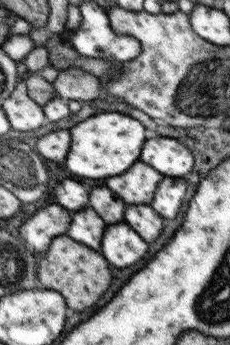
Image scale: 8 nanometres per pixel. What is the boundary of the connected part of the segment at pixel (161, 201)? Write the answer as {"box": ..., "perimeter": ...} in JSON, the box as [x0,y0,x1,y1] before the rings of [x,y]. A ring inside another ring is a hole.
{"box":[151,177,187,219],"perimeter":[[[165,177],[157,187],[157,193],[155,193],[151,207],[162,218],[173,219],[179,213],[185,195],[187,195],[186,179],[183,181],[179,177]]]}

